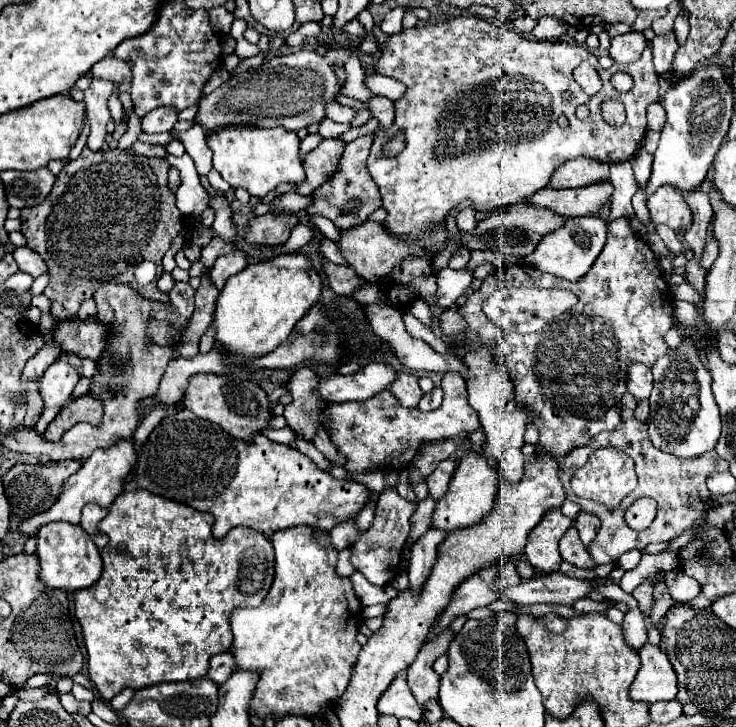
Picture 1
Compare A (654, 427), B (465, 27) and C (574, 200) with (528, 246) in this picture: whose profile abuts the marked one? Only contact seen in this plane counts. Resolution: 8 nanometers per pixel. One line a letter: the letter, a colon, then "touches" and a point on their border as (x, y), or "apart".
A: apart
B: touches (508, 207)
C: touches (546, 209)

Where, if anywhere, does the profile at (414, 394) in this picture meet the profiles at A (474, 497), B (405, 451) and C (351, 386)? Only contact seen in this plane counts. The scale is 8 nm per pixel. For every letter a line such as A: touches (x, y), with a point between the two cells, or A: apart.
A: apart
B: touches (398, 400)
C: touches (394, 382)

